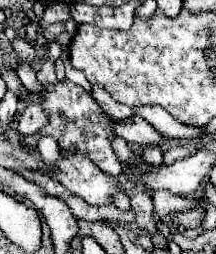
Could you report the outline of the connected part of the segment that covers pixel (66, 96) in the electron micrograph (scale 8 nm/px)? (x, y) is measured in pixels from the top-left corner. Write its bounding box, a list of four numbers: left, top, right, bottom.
[40,79,124,175]

